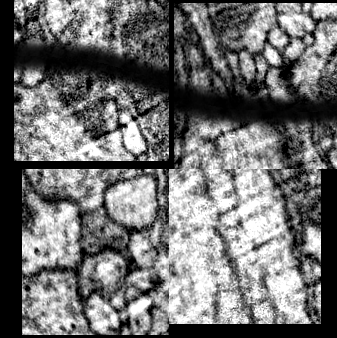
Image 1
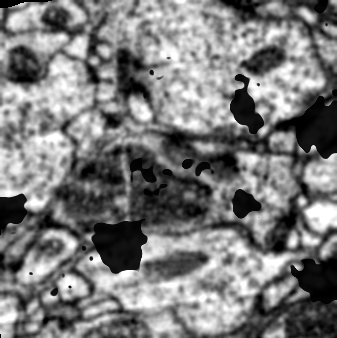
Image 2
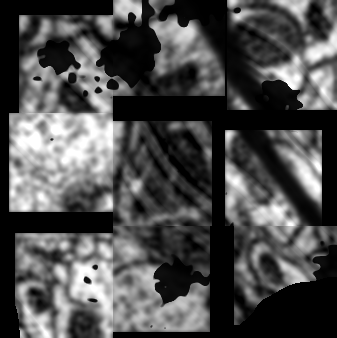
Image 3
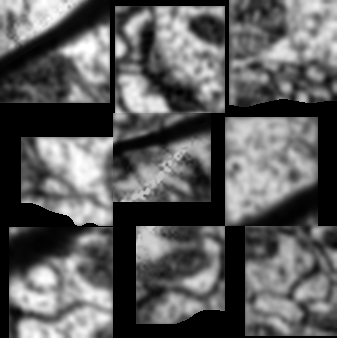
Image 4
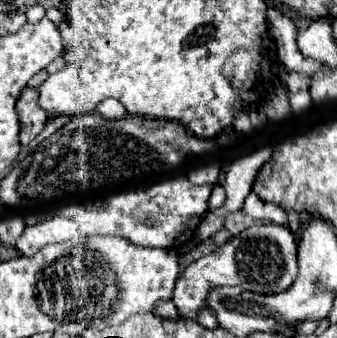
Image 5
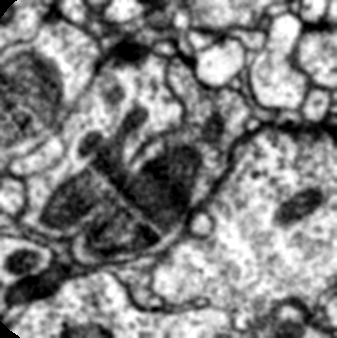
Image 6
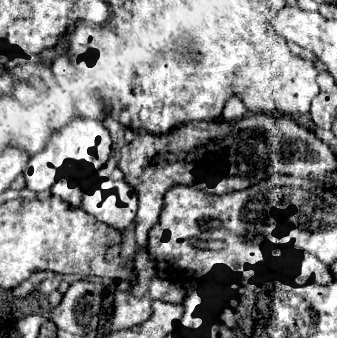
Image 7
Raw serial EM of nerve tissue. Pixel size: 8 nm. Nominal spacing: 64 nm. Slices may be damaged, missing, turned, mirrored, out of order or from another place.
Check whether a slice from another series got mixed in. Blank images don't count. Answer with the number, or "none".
1

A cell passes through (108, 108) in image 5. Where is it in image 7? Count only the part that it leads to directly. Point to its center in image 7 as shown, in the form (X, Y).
(235, 110)

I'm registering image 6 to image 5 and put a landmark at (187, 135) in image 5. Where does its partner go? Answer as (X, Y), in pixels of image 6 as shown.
(229, 154)

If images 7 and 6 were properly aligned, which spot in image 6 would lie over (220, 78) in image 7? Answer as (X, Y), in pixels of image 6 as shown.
(229, 228)

